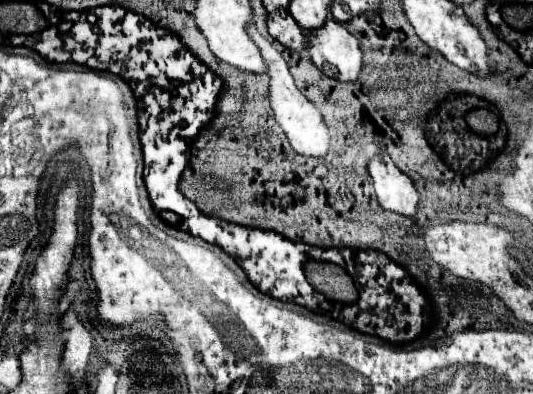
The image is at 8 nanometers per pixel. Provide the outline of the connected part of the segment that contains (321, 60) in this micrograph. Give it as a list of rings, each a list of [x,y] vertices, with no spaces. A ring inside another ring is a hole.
[[[328,18],[318,30],[304,32],[308,38],[306,52],[310,60],[330,78],[340,82],[356,82],[362,70],[362,50],[348,30]]]

